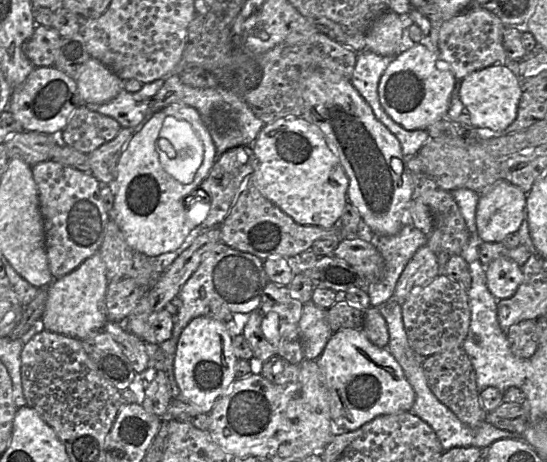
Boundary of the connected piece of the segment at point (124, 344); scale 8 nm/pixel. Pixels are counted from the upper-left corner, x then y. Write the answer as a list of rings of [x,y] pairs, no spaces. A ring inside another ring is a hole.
[[[107,322],[103,331],[116,342],[136,373],[143,374],[148,370],[147,345],[142,339],[114,322]]]

